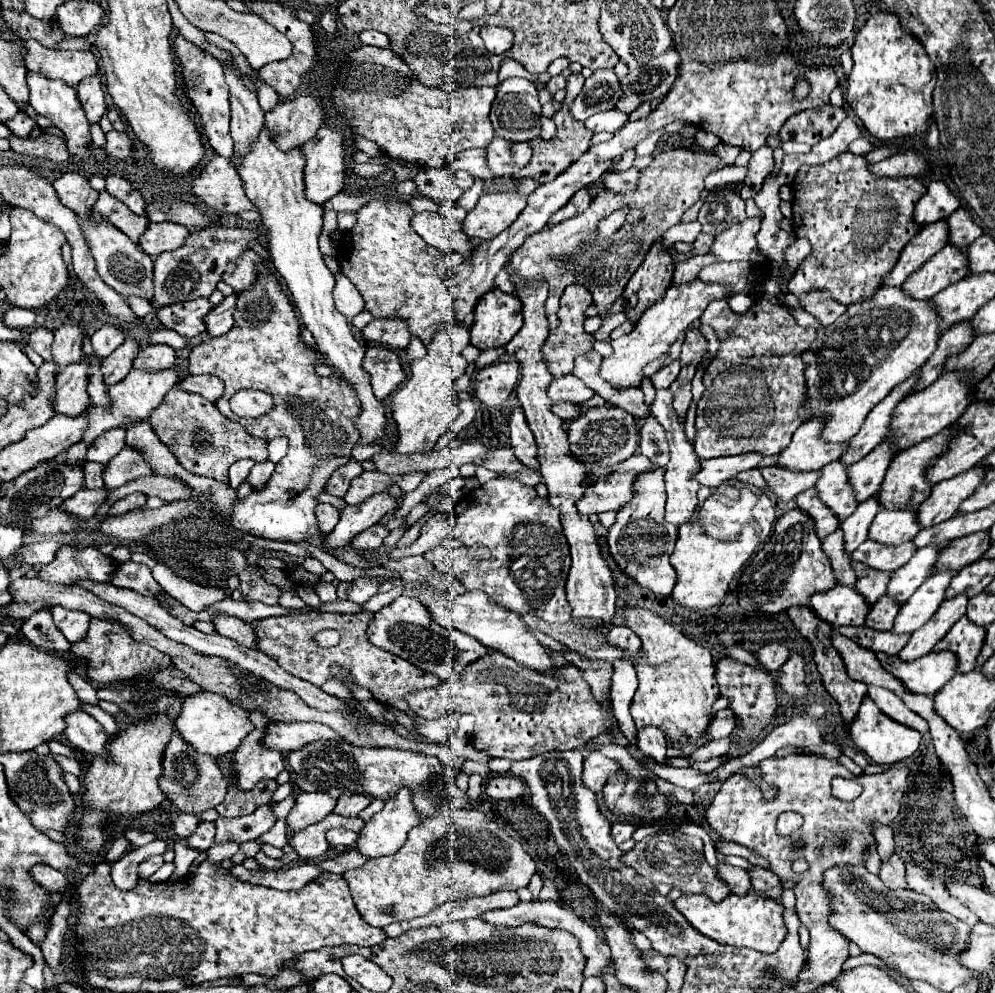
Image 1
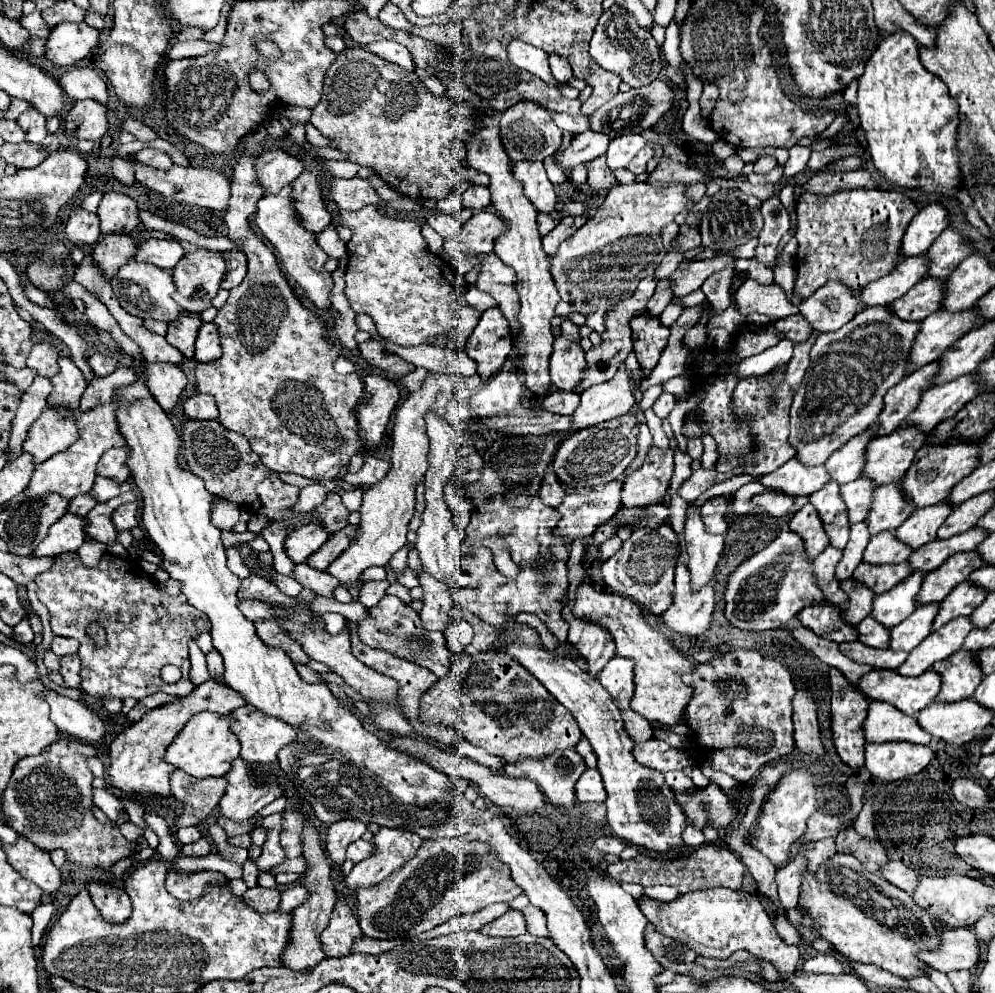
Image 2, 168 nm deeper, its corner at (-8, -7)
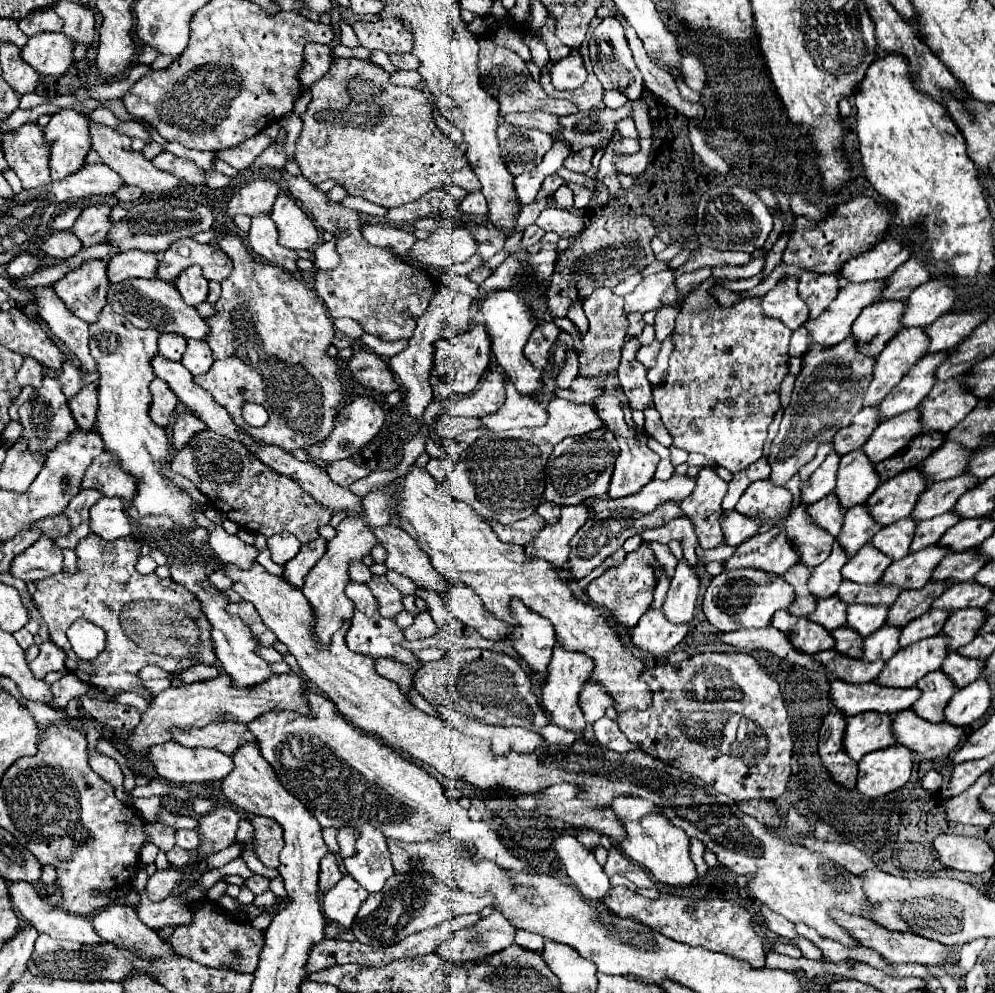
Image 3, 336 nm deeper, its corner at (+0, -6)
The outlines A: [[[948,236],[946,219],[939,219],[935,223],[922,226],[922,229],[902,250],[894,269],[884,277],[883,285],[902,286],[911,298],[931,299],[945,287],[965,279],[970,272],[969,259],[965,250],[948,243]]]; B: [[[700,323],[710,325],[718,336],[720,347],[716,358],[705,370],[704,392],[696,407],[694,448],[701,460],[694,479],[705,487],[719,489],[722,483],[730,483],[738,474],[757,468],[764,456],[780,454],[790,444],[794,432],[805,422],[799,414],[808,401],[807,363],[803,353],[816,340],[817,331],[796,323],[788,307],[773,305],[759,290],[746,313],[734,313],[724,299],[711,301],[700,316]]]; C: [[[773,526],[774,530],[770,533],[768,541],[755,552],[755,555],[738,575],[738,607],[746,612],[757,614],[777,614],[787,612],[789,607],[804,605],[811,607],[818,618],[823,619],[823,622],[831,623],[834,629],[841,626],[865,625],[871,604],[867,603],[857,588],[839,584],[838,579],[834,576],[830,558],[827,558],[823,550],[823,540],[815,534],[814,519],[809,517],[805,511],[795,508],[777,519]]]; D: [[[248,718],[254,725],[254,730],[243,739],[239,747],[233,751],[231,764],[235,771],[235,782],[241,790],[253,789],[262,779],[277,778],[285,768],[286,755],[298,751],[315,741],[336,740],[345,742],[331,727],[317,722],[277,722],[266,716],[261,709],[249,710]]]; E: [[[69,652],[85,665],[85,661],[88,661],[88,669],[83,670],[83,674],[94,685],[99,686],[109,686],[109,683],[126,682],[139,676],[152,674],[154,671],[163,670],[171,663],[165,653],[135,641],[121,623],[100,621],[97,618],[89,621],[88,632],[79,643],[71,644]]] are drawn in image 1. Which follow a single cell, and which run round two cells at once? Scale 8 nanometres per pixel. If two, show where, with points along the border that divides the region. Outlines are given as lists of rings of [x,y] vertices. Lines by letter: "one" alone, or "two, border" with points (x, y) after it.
A: two, border (948, 243), (914, 270), (901, 285)
B: two, border (764, 455), (753, 451), (701, 460)
C: two, border (838, 584), (813, 594), (809, 598), (809, 605)
D: two, border (277, 723), (271, 723), (265, 729), (261, 742), (268, 748), (280, 750), (285, 755)
E: one

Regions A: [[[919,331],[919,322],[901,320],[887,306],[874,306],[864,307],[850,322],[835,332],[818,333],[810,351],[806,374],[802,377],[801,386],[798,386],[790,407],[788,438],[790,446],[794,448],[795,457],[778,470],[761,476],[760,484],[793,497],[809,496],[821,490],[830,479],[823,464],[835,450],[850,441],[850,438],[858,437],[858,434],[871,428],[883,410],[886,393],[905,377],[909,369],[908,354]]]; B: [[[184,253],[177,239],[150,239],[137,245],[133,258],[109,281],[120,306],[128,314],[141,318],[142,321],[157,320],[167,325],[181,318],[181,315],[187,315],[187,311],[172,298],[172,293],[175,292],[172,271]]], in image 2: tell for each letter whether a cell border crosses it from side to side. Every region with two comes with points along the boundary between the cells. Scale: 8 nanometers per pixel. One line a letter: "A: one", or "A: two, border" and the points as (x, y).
A: two, border (794, 457), (807, 466), (822, 465)
B: two, border (133, 259), (157, 265), (171, 272)

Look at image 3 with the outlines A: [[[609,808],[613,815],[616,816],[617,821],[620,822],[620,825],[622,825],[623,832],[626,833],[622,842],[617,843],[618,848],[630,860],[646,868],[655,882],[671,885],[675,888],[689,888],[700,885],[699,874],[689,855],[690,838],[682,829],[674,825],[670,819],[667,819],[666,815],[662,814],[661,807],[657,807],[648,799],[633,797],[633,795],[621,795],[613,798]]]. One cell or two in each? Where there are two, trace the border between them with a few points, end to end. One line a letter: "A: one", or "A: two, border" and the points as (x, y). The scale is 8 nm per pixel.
A: one

